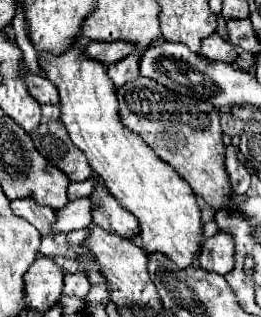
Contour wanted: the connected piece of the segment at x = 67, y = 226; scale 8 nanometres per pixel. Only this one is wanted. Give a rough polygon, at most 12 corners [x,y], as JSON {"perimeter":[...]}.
{"perimeter":[[90,197],[54,211],[52,235],[84,229],[90,219]]}

